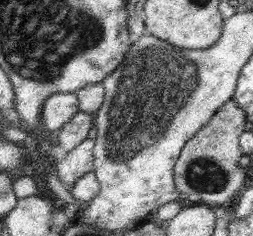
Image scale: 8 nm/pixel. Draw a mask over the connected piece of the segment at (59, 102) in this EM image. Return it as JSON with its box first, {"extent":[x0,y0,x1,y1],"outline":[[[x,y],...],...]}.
{"extent":[41,92,79,131],"outline":[[[75,92],[56,93],[45,99],[45,105],[41,111],[41,122],[45,129],[55,131],[77,112],[79,112],[79,98]]]}

